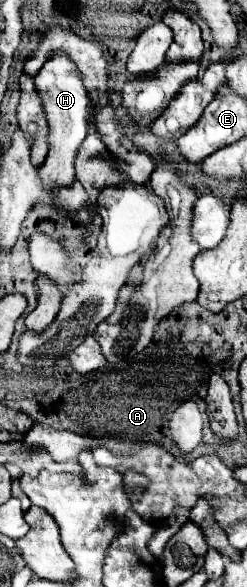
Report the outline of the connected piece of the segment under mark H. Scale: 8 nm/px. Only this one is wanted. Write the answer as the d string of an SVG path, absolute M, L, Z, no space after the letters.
M55 50L49 56L49 60L35 76L35 82L39 84L39 94L43 96L43 106L49 122L49 154L39 168L39 176L43 176L43 184L47 184L47 192L51 192L51 188L71 186L75 180L75 156L81 142L87 136L89 96L83 86L83 76L77 64L63 50Z

